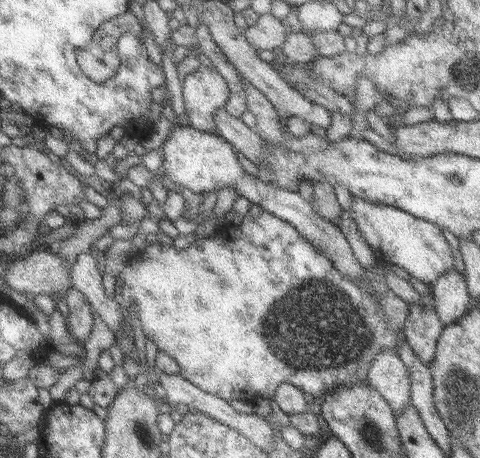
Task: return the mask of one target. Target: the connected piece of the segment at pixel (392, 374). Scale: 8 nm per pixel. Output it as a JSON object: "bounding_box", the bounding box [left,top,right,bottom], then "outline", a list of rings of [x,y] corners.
{"bounding_box":[365,348,409,413],"outline":[[[385,348],[372,359],[366,373],[365,384],[396,413],[409,404],[409,376],[393,348]]]}

